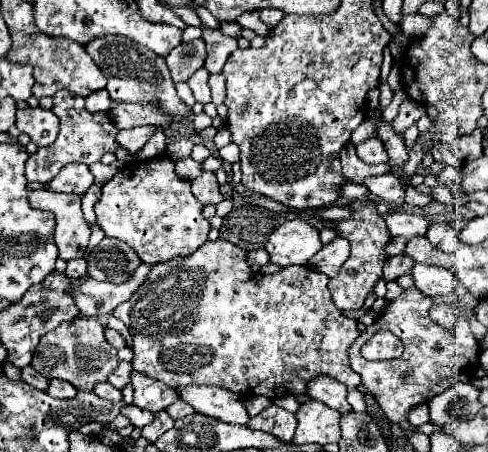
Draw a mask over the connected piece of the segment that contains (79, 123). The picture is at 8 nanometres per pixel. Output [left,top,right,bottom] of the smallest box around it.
[26,91,118,183]

